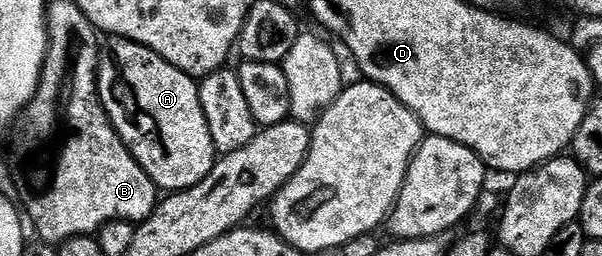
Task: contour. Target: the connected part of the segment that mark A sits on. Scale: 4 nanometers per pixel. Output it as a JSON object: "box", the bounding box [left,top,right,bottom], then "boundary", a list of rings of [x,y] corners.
{"box":[99,36,217,191],"boundary":[[[112,36],[108,41],[111,42],[108,45],[106,42],[99,59],[99,98],[119,137],[160,190],[178,191],[201,183],[214,167],[217,154],[201,107],[200,82],[157,55],[148,45],[130,41],[127,37]]]}

